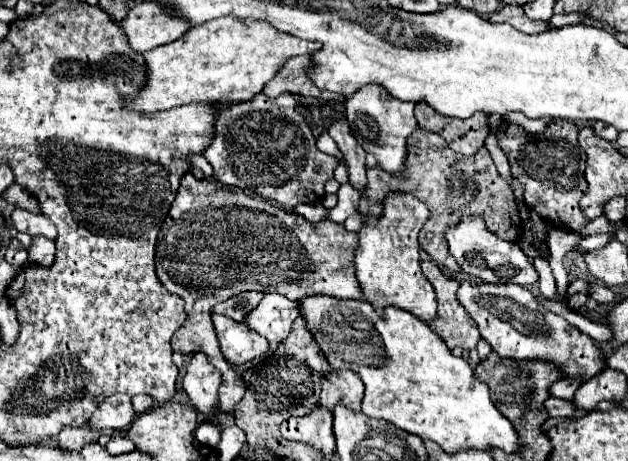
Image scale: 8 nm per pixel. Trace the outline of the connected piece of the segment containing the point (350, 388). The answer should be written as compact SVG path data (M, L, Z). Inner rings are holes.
M330 370L330 374L322 380L320 402L328 410L332 410L338 402L342 402L342 406L350 406L350 410L360 410L362 398L362 380L350 370Z

